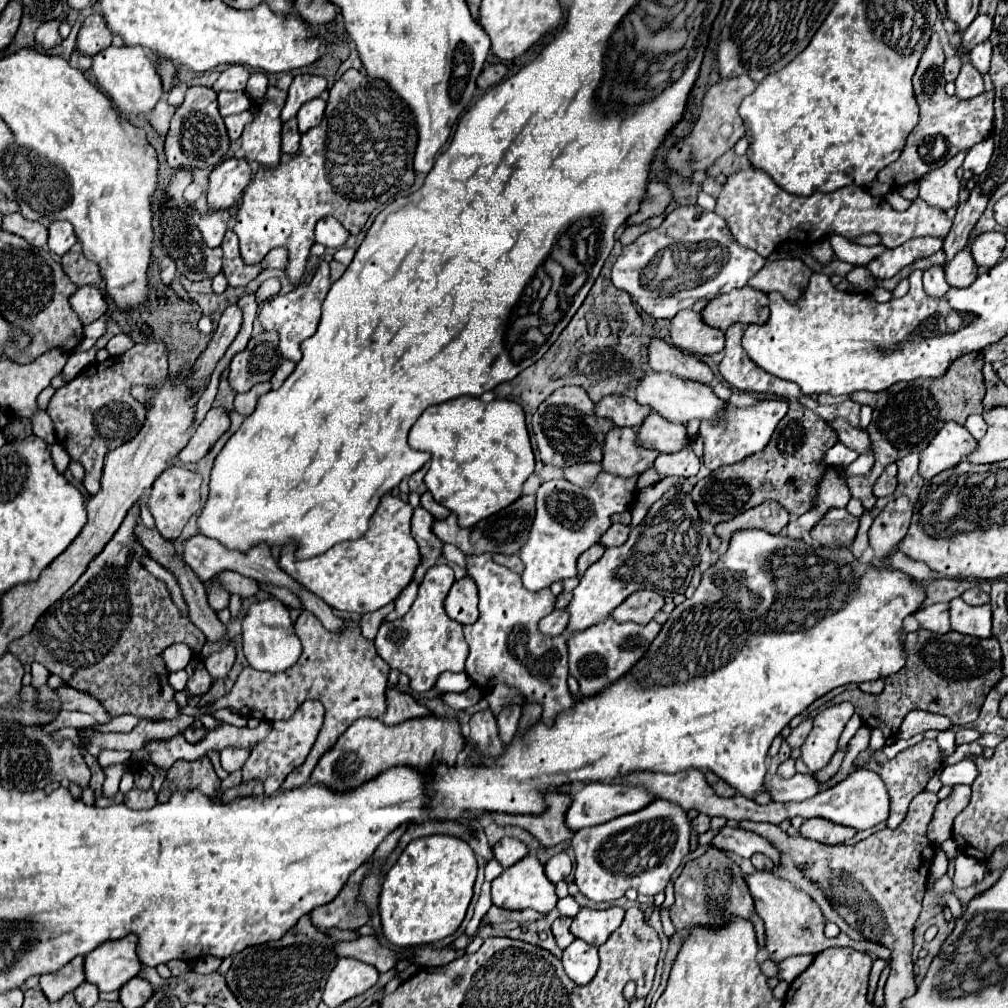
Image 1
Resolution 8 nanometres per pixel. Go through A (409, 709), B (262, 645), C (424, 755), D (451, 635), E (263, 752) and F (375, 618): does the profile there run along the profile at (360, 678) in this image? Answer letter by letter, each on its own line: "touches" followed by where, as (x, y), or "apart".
A: touches (385, 703)
B: touches (289, 666)
C: touches (337, 740)
D: touches (380, 656)
E: touches (315, 739)
F: touches (363, 634)

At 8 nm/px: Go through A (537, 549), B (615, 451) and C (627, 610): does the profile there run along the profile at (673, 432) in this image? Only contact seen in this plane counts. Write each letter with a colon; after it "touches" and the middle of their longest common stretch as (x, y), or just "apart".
A: apart
B: touches (643, 446)
C: apart

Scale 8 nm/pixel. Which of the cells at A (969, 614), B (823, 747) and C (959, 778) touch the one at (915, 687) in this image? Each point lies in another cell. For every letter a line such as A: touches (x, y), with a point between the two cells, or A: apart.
A: touches (970, 636)
B: touches (852, 705)
C: apart

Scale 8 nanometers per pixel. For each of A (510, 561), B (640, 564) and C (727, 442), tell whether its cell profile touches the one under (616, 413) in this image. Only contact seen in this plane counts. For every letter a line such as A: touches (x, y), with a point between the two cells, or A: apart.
A: apart
B: apart
C: apart

